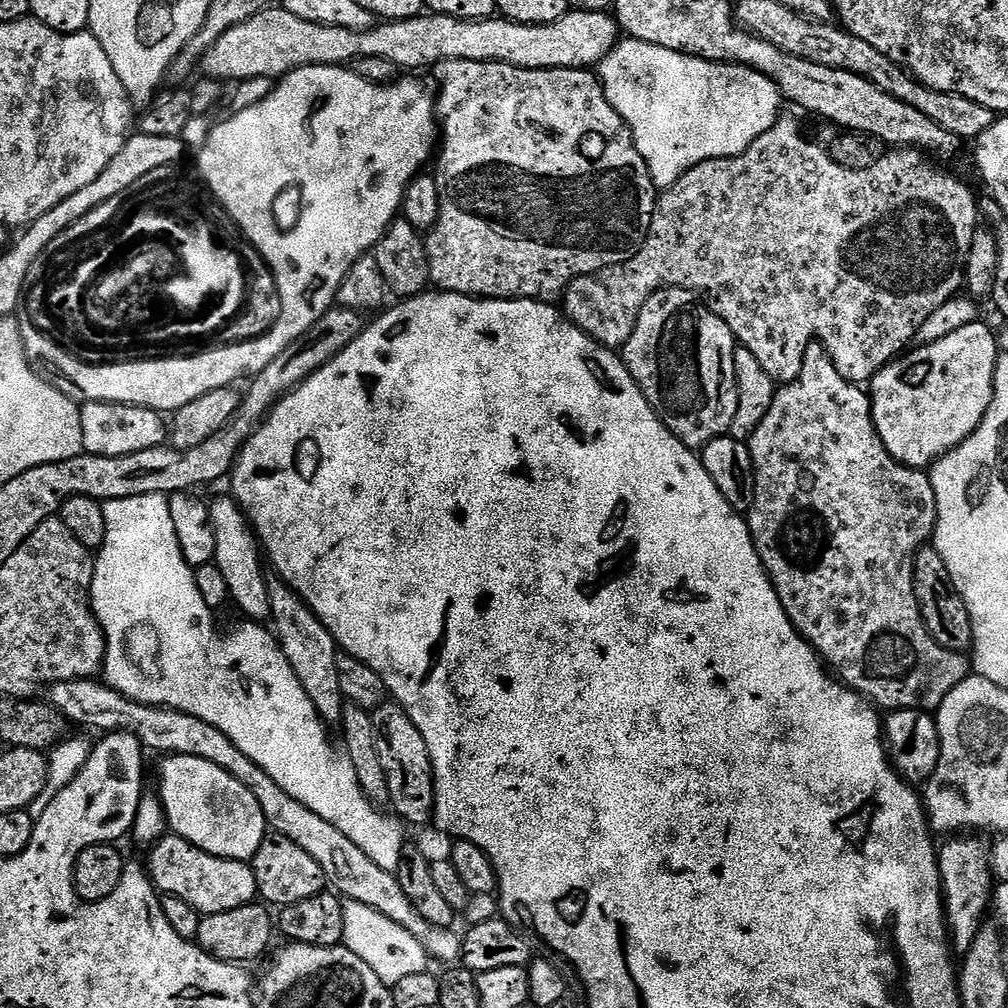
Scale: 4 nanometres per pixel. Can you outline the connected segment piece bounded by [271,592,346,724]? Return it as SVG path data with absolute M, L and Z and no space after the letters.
M295 592L290 596L272 597L271 619L276 622L276 634L281 648L298 674L303 688L310 694L315 708L323 719L332 724L343 719L346 698L341 690L340 647L331 629L325 625L307 601Z

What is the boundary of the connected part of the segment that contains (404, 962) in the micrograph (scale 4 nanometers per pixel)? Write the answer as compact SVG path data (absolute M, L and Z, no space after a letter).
M344 900L344 917L346 918L346 926L344 927L343 947L348 948L354 954L358 954L358 958L367 962L376 971L378 978L382 978L384 984L391 986L402 982L402 978L407 978L409 974L422 974L429 971L430 957L424 949L423 942L412 934L406 926L394 922L386 914L358 900Z

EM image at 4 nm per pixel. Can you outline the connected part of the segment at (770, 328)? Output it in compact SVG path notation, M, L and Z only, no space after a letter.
M781 118L777 120L773 128L766 130L766 134L762 134L762 138L755 140L755 142L742 154L731 156L725 160L707 160L706 162L702 162L698 166L686 170L686 174L682 174L682 178L678 178L678 182L672 188L663 189L663 191L659 193L656 201L656 213L654 214L652 225L648 231L648 237L640 253L626 262L604 268L601 272L597 272L595 276L580 276L577 280L573 280L562 296L562 301L564 300L564 305L562 305L563 311L573 324L578 325L579 328L581 328L586 335L591 336L593 340L597 340L598 343L604 345L605 348L620 350L623 349L624 343L630 338L630 334L634 334L634 326L642 314L642 306L646 306L646 302L655 292L660 291L661 288L686 288L695 290L707 301L712 311L717 312L717 314L728 323L730 330L738 337L739 343L743 345L743 347L748 348L750 354L754 354L754 358L758 358L758 362L762 362L762 368L766 370L766 374L770 374L770 378L775 380L777 385L783 386L798 378L798 374L804 365L806 350L815 340L824 345L828 355L831 356L833 362L836 363L836 368L839 369L845 378L851 380L854 384L863 385L865 382L871 381L872 377L875 376L881 368L884 368L886 365L891 364L893 360L897 359L897 357L915 341L918 330L922 326L922 322L926 322L926 318L930 318L930 314L934 314L934 310L938 310L938 306L942 306L947 300L953 299L953 297L959 293L956 291L958 291L959 288L963 289L966 284L968 255L973 246L976 245L976 237L978 235L976 223L982 220L982 206L980 201L978 202L973 190L964 181L940 168L935 168L930 161L924 160L924 156L925 153L920 150L888 150L885 151L882 162L870 166L870 170L846 170L846 166L838 166L838 162L834 162L832 153L827 147L819 148L814 141L807 140L807 138L804 137L804 132L800 129L798 121Z

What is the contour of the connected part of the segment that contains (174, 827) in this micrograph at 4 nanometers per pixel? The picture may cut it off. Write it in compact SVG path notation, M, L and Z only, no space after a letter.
M172 754L165 760L160 768L159 795L171 831L218 858L251 861L270 832L264 805L255 792L235 774L206 758Z

